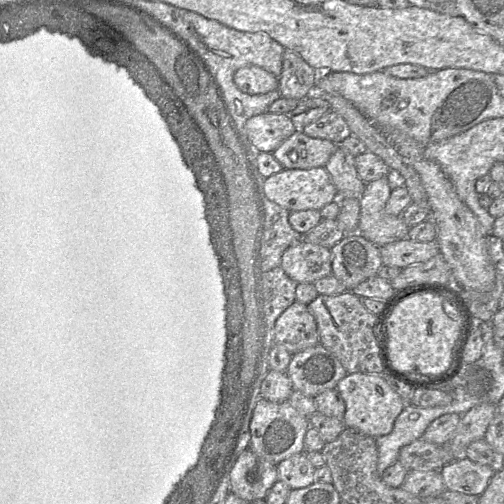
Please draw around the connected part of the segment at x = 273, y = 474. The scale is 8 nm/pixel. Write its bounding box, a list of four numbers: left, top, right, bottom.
[230,449,277,503]

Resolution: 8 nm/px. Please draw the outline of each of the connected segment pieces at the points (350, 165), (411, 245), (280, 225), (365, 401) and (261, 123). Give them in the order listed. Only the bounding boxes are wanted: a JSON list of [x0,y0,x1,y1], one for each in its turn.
[[324,147,366,199],[380,238,440,268],[260,193,303,272],[335,373,405,438],[245,111,296,153]]

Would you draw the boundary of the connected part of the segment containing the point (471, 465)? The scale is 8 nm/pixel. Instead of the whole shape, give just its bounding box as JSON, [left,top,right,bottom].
[440,457,496,496]

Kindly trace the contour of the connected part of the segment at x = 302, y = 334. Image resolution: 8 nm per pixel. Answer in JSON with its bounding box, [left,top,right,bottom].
[274,301,319,355]

